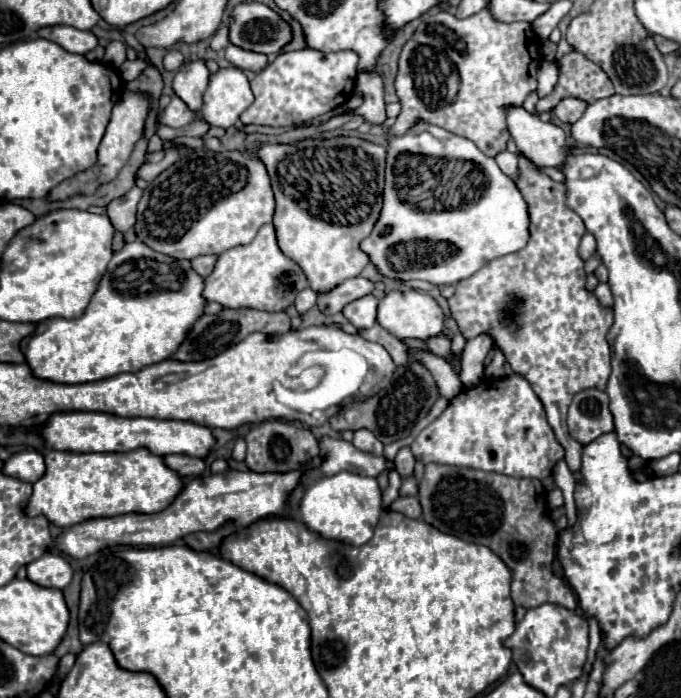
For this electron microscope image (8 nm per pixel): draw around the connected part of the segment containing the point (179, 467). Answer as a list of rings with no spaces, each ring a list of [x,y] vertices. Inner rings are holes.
[[[174,454],[174,456],[164,456],[164,462],[168,468],[176,470],[180,476],[184,478],[196,478],[206,470],[204,460],[200,458],[192,458],[192,456],[184,456],[184,454]]]

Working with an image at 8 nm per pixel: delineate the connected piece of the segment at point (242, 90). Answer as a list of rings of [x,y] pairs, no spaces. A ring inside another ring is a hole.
[[[224,68],[210,76],[210,84],[204,92],[204,104],[200,116],[210,126],[230,128],[238,122],[240,114],[254,102],[246,74],[236,68]]]

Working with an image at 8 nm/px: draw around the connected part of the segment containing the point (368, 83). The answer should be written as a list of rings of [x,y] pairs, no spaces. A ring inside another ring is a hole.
[[[376,72],[358,74],[356,92],[364,96],[364,104],[356,110],[350,110],[350,114],[362,116],[364,122],[370,122],[370,124],[384,124],[386,122],[386,108],[384,108],[382,78]]]

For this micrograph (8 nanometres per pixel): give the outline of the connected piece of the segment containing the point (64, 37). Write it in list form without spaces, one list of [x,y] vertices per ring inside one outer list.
[[[48,26],[38,30],[40,38],[60,44],[72,54],[86,54],[98,46],[98,38],[90,30],[78,30],[72,26]]]

